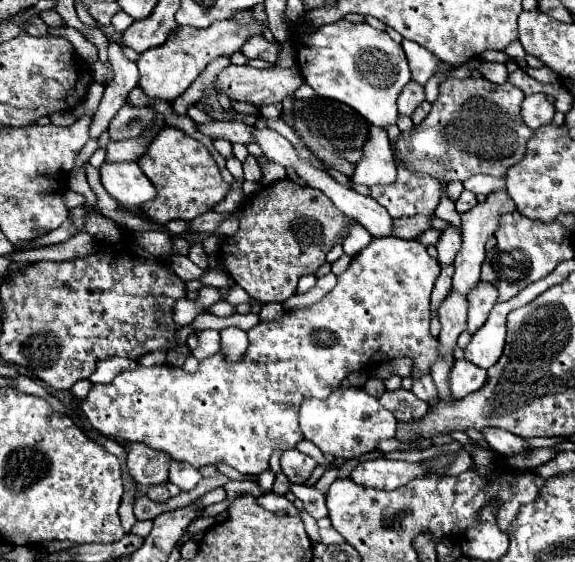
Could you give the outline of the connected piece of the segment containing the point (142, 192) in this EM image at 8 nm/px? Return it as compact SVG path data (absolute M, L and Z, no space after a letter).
M104 163L100 167L100 179L104 189L120 207L138 211L156 197L156 187L146 179L138 163Z

